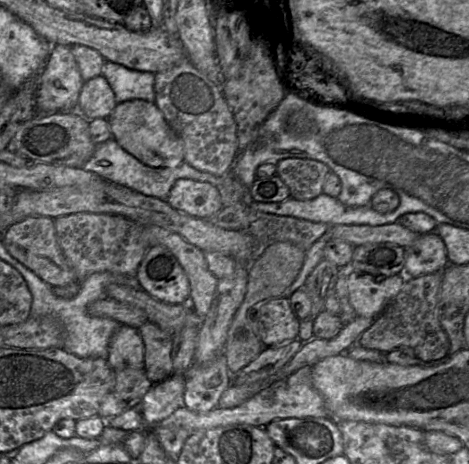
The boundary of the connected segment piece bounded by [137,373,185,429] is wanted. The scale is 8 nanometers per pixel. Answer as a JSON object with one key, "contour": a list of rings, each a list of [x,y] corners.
{"contour":[[[172,373],[163,381],[153,384],[143,397],[142,402],[137,407],[141,410],[145,421],[145,429],[156,427],[161,421],[172,415],[176,410],[184,405],[185,380],[183,374]]]}

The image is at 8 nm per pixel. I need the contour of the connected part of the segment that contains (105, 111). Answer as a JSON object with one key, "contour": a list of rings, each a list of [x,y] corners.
{"contour":[[[103,75],[84,82],[77,111],[85,118],[88,120],[107,119],[116,106],[115,94]]]}

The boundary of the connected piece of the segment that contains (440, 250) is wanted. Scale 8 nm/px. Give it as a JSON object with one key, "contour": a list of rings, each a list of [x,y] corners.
{"contour":[[[435,231],[419,235],[405,248],[403,274],[407,278],[443,271],[447,265],[445,244]]]}

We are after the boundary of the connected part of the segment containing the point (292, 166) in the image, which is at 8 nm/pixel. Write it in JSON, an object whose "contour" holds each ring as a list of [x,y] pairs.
{"contour":[[[286,158],[277,162],[276,174],[288,186],[291,197],[311,200],[323,193],[329,171],[326,164],[317,160]]]}

